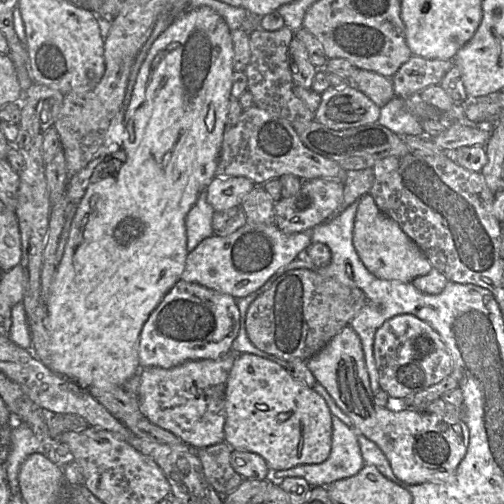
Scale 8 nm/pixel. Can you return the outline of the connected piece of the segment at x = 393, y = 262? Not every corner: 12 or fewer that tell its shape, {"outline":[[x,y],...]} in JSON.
{"outline":[[359,199],[353,245],[367,270],[408,283],[432,269],[417,244]]}

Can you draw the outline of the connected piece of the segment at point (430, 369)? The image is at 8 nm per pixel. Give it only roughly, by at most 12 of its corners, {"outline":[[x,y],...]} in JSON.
{"outline":[[412,314],[375,333],[380,388],[406,399],[451,375],[440,335]]}

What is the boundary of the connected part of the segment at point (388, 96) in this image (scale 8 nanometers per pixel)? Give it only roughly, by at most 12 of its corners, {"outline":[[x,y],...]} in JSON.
{"outline":[[356,68],[350,80],[380,108],[395,97],[392,78]]}

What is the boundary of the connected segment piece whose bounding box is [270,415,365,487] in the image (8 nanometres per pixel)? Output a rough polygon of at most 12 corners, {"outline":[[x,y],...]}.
{"outline":[[332,415],[332,445],[319,464],[271,471],[311,487],[356,475],[364,466],[358,433]]}

